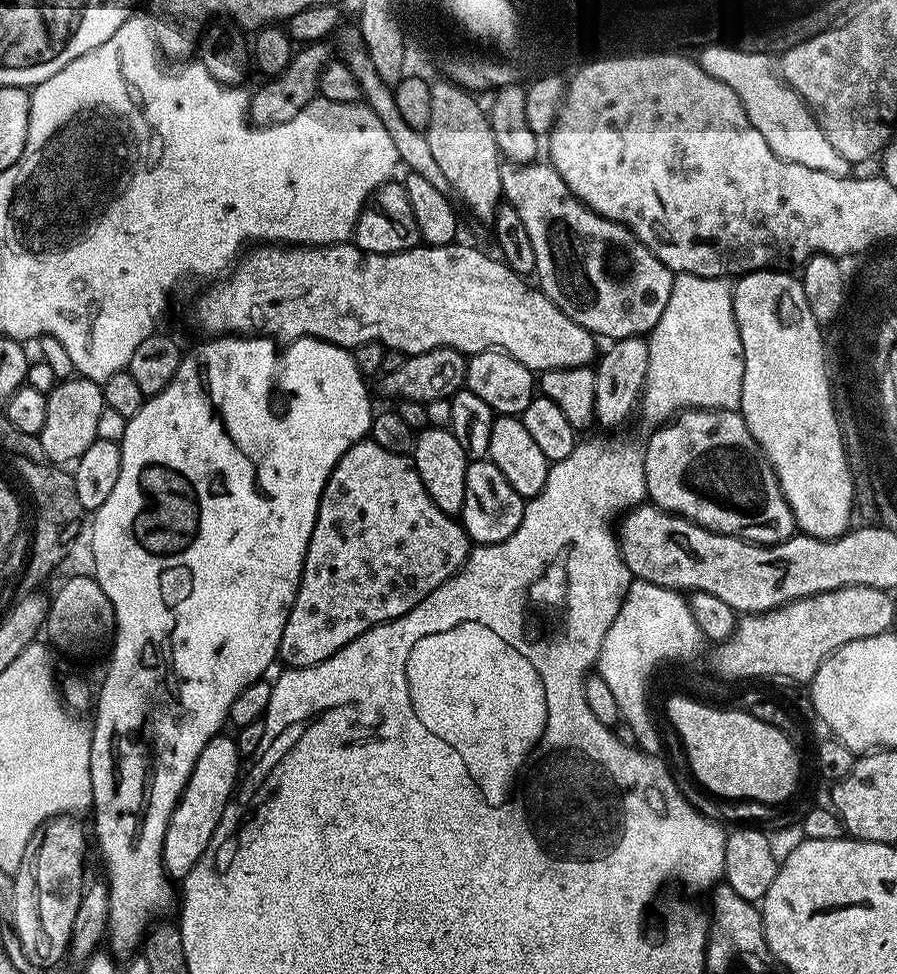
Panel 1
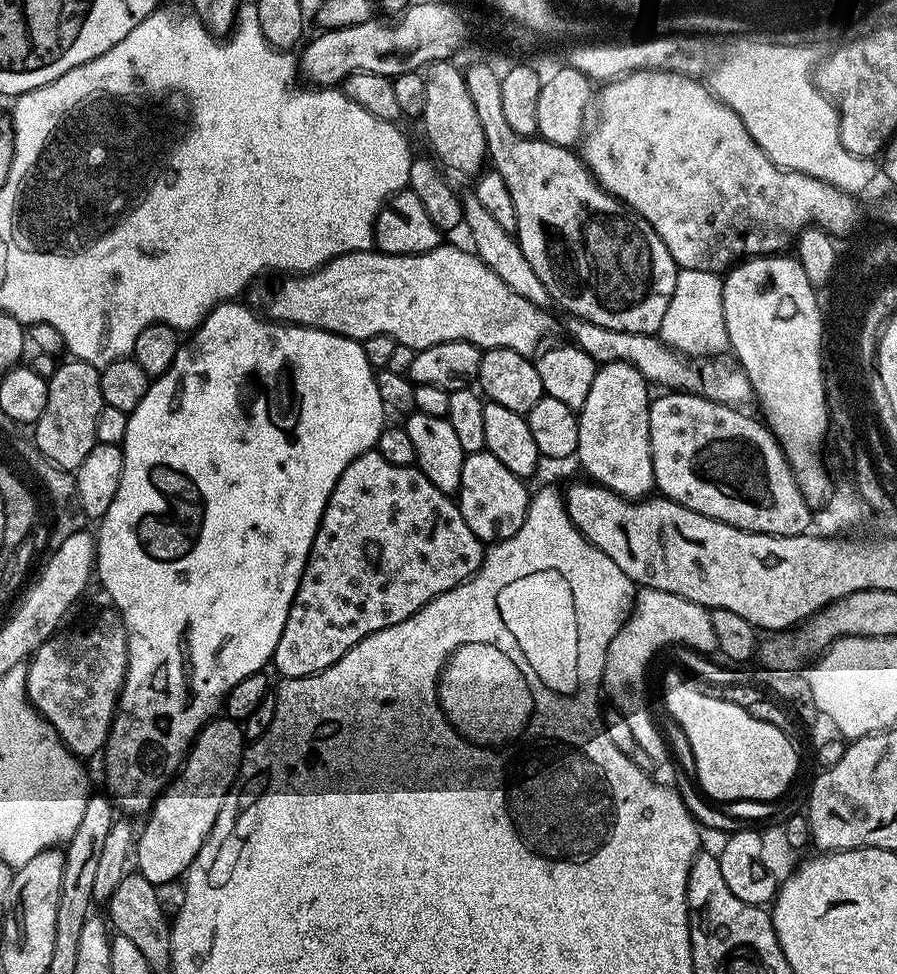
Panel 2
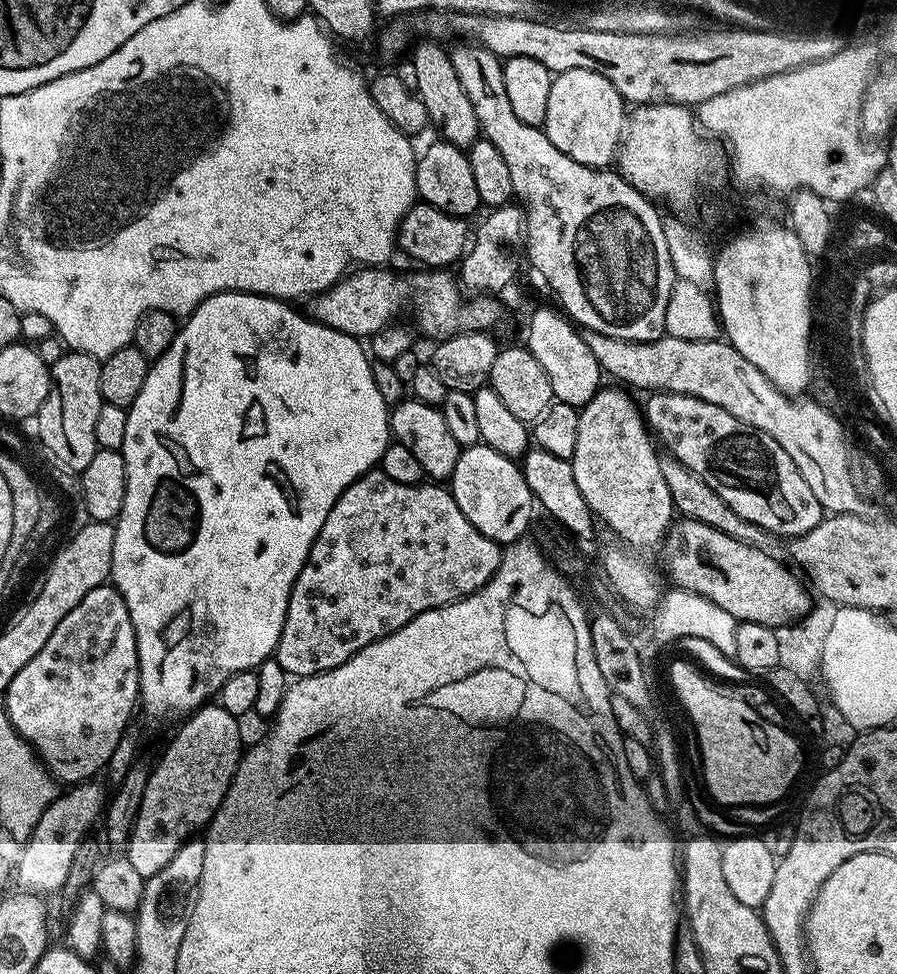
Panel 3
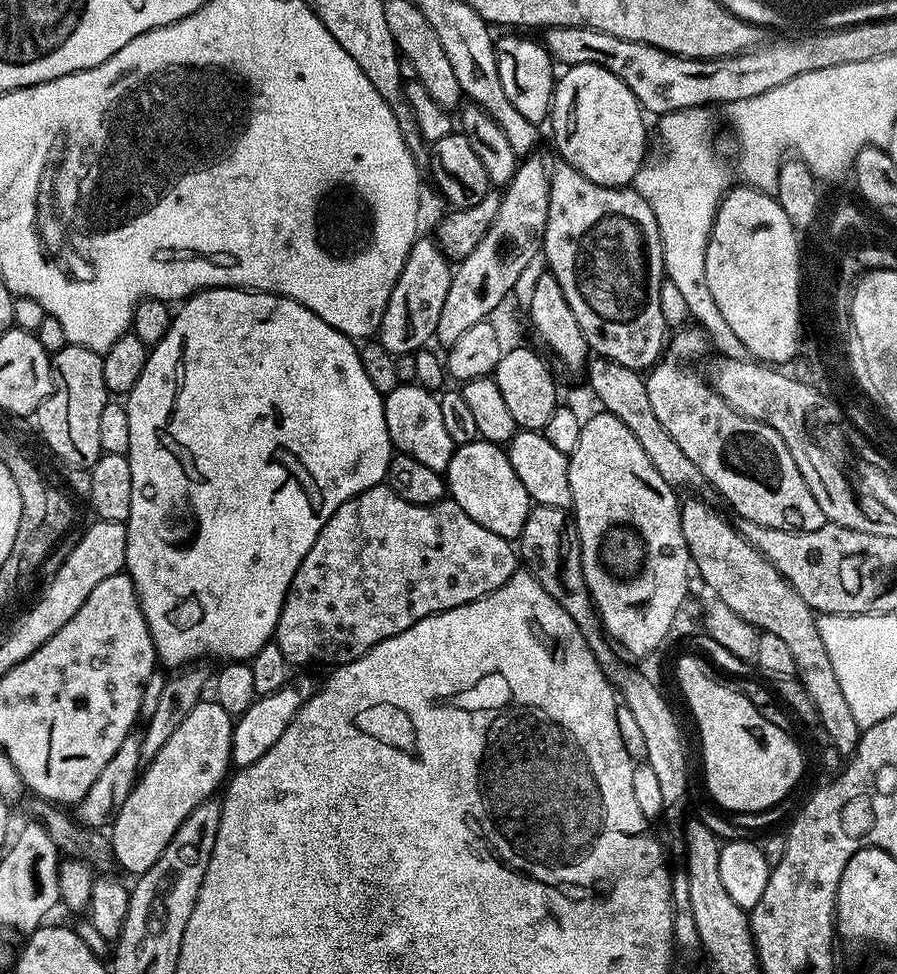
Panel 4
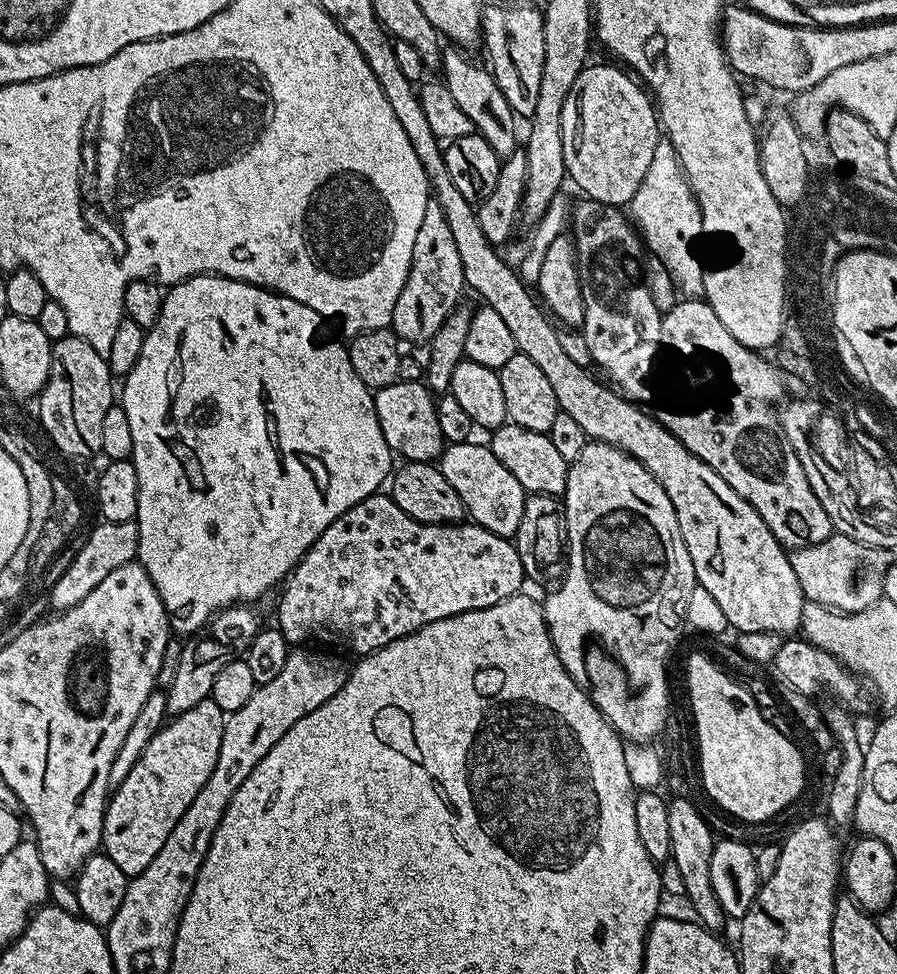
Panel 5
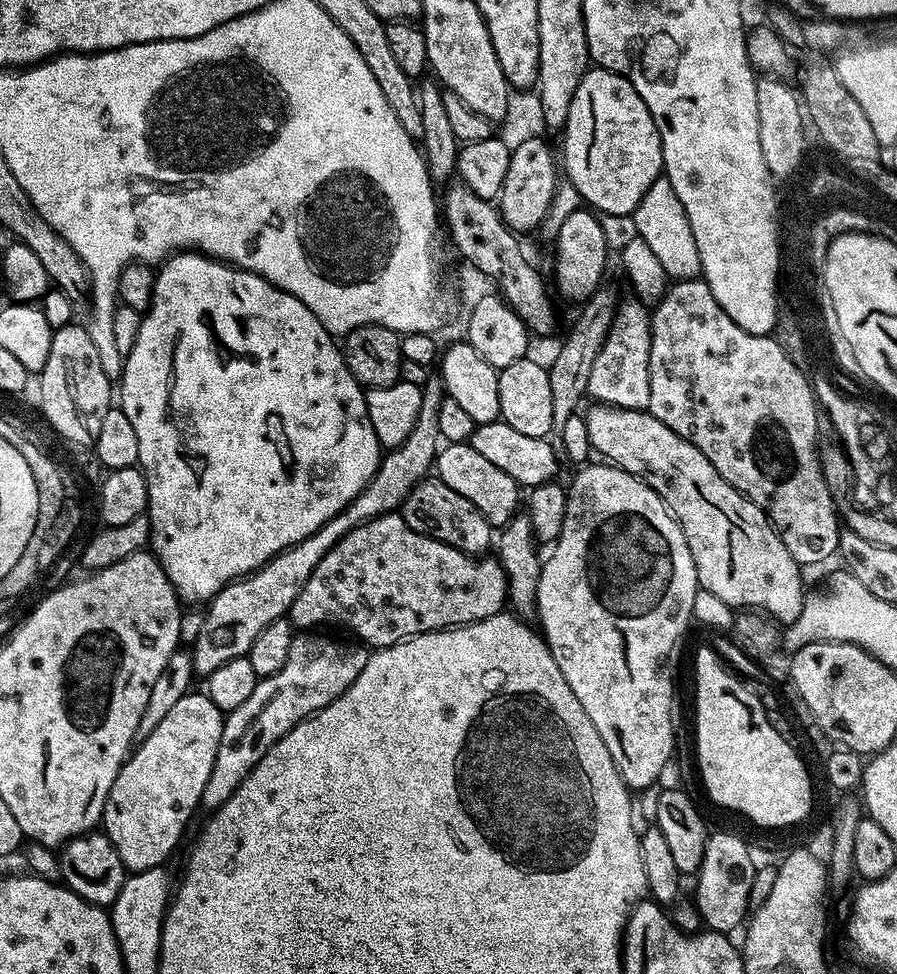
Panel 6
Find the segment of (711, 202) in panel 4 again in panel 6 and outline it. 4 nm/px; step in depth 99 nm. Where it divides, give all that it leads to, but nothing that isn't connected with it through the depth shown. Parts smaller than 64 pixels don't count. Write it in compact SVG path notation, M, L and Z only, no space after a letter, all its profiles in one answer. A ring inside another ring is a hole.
M661 178L642 194L642 202L633 210L630 217L635 235L642 238L650 246L650 251L662 262L662 270L673 281L694 280L701 275L698 246L694 242L694 234L690 230L690 222L686 218L686 210L682 202L678 202L678 194L670 186L667 178Z

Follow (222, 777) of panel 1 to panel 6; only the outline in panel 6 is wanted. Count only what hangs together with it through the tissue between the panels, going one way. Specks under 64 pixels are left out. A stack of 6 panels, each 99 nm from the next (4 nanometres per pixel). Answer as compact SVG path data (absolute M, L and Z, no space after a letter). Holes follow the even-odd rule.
M189 691L158 722L150 738L139 741L120 768L114 786L104 803L102 831L114 842L118 858L129 873L159 868L184 836L188 819L202 804L202 790L214 758L218 758L218 742L222 742L225 713L210 702L203 691Z

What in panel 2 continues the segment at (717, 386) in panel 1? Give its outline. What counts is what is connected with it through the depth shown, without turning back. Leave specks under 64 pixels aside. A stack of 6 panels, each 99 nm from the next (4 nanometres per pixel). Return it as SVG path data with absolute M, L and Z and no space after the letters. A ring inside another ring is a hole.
M681 268L676 274L674 294L658 333L667 348L688 358L716 358L729 351L726 318L722 306L724 281L715 272Z

